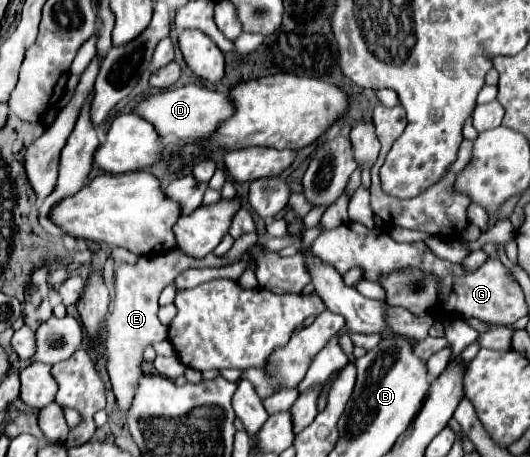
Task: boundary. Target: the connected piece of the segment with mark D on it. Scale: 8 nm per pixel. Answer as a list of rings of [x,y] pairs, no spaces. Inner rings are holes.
[[[191,83],[191,85],[179,87],[179,89],[167,89],[167,91],[143,97],[133,107],[133,113],[143,117],[145,121],[149,121],[155,127],[155,131],[159,133],[161,147],[165,151],[169,151],[175,141],[199,139],[199,137],[211,135],[211,131],[215,131],[217,123],[221,123],[223,119],[233,115],[233,105],[223,91],[209,91],[205,87]]]

